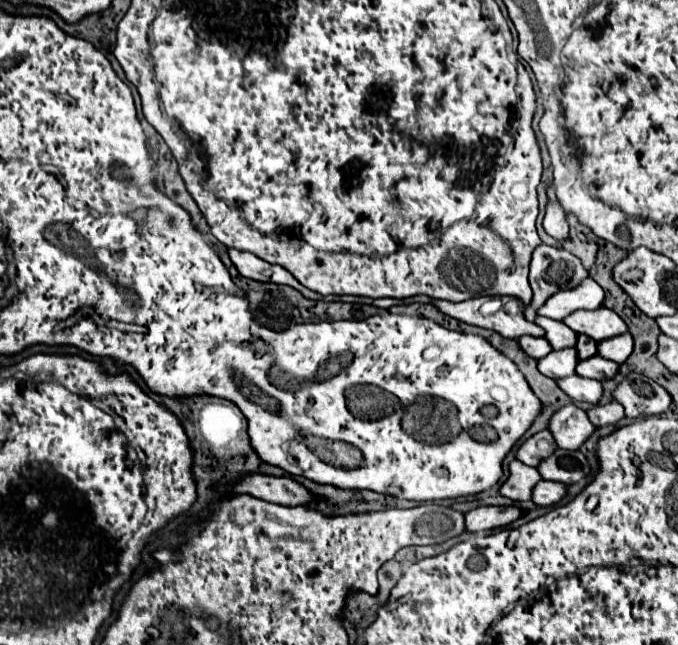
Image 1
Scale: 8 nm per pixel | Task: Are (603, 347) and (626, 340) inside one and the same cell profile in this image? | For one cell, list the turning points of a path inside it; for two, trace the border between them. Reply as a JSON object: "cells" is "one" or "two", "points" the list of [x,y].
{"cells":"one","points":[[615,349]]}

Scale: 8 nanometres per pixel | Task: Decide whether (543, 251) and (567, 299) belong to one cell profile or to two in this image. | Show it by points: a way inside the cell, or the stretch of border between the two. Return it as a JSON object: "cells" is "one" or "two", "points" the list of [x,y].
{"cells":"two","points":[[540,307],[544,305],[544,302],[548,301],[548,298],[552,297],[552,294],[557,294],[560,290],[575,288],[587,277]]}

